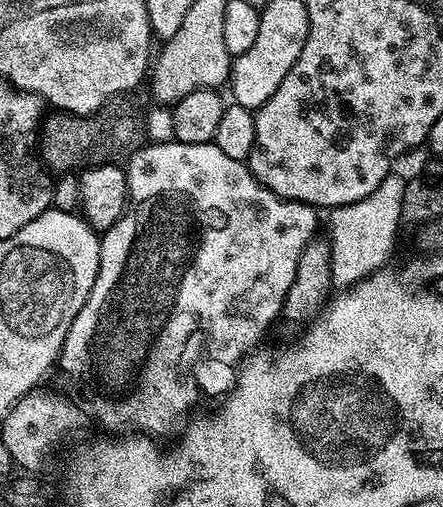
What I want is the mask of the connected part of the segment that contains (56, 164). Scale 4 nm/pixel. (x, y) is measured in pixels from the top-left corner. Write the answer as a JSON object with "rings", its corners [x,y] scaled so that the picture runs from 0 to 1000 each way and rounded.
{"rings":[[[278,185],[251,193],[205,227],[158,227],[156,221],[117,221],[115,231],[104,229],[88,254],[86,304],[95,323],[126,343],[149,339],[176,339],[223,323],[275,323],[284,320],[305,300],[316,298],[330,284],[332,254],[327,250],[327,229],[323,215],[300,195],[302,189]]]}

